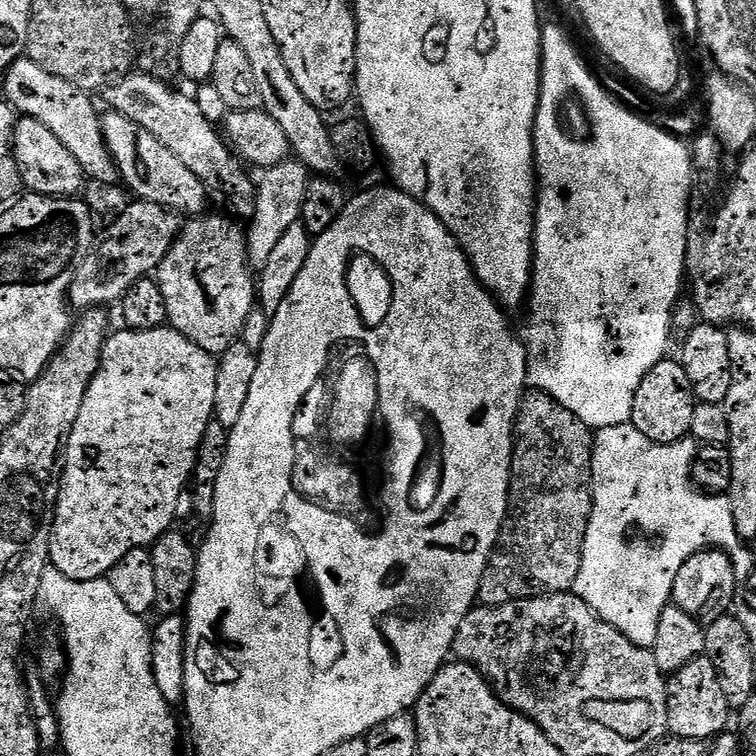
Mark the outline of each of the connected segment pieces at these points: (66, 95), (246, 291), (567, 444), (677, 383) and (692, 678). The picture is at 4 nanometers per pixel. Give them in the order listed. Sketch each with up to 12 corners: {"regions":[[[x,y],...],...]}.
{"regions":[[[32,60],[3,73],[3,99],[42,122],[96,177],[102,116],[89,93]],[[201,215],[154,273],[168,324],[217,358],[258,304],[248,237]],[[516,405],[508,513],[481,605],[572,592],[593,429]],[[679,359],[657,362],[630,422],[650,442],[691,433],[697,403]],[[714,662],[671,673],[668,732],[701,742],[729,726]]]}

